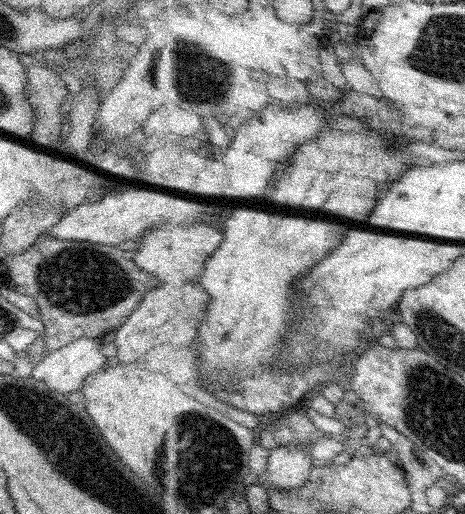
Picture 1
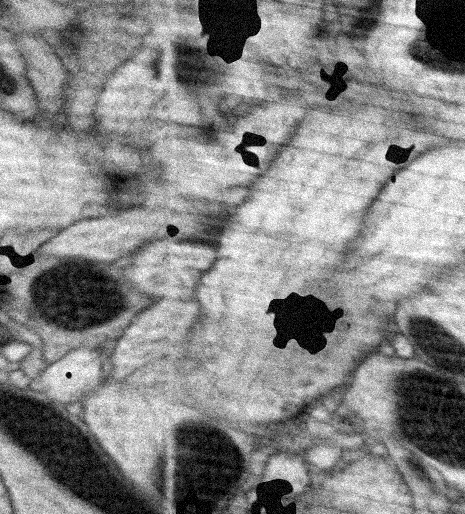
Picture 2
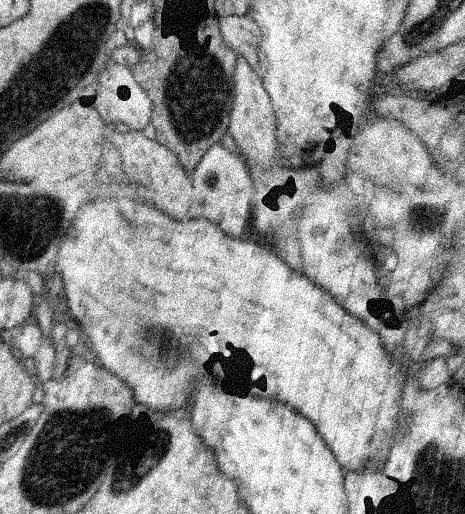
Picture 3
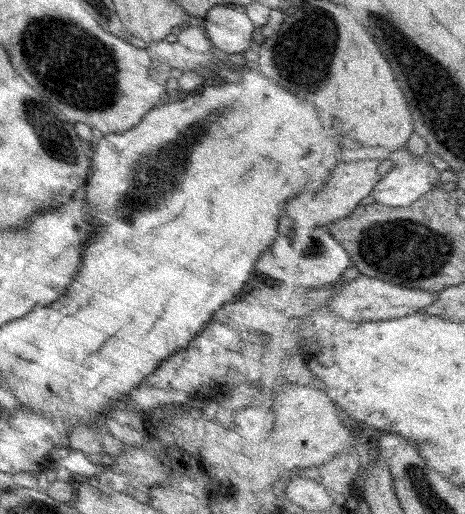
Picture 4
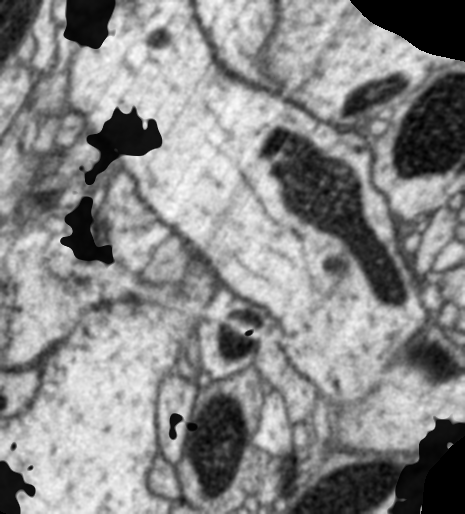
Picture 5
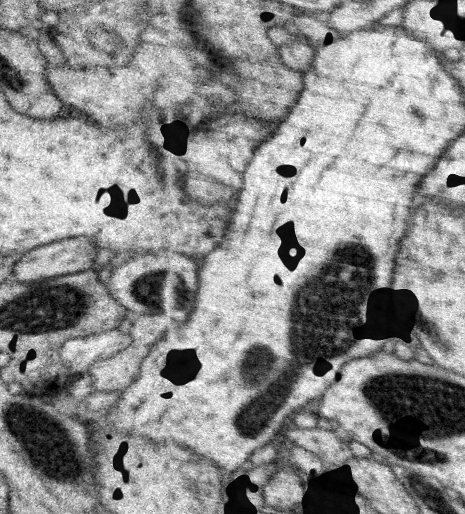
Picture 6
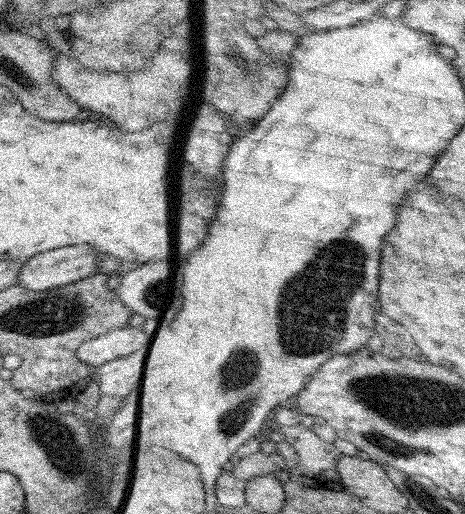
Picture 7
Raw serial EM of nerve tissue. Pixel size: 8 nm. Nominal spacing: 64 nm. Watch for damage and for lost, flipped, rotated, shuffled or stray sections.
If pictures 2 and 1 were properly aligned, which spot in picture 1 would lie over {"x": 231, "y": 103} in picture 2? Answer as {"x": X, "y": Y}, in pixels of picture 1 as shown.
{"x": 229, "y": 114}

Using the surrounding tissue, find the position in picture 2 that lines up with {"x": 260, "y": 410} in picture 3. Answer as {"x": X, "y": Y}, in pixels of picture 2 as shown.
{"x": 385, "y": 225}

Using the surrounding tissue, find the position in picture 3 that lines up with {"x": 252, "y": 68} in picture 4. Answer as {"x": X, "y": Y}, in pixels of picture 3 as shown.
{"x": 43, "y": 272}

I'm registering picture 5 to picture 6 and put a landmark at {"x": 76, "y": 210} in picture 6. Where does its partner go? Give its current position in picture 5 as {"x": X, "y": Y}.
{"x": 136, "y": 389}

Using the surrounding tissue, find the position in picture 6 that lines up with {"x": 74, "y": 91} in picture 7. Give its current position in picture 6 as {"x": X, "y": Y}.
{"x": 58, "y": 88}

